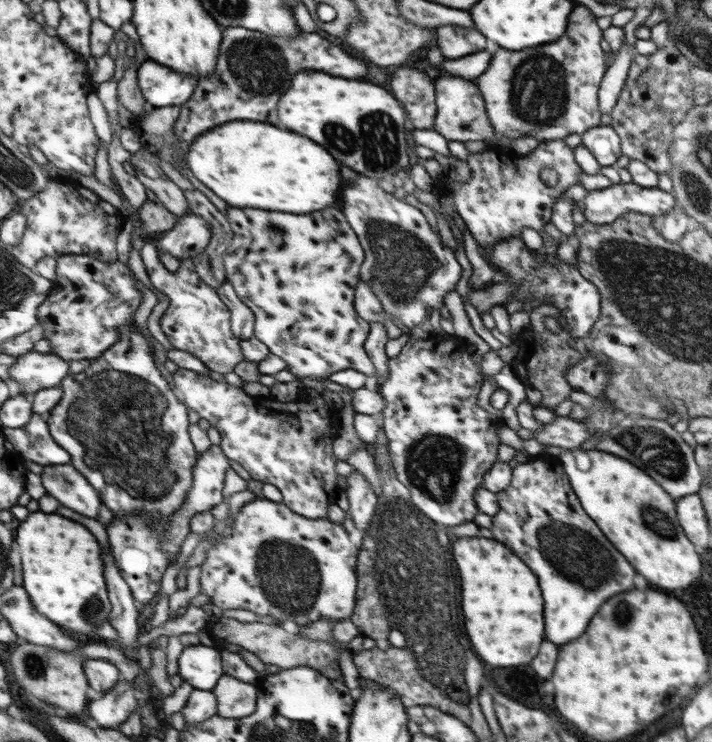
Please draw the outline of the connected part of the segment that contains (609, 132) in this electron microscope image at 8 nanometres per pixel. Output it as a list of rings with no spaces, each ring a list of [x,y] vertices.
[[[606,124],[589,128],[581,134],[582,142],[601,166],[615,166],[623,152],[620,152],[621,140],[618,133]]]

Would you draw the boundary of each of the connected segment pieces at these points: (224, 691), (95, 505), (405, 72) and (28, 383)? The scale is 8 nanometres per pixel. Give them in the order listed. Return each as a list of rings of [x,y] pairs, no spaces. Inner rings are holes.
[[[224,674],[212,690],[218,701],[217,714],[222,717],[242,718],[256,711],[256,683],[242,682],[230,674]]]
[[[73,463],[45,466],[45,472],[41,477],[48,494],[56,496],[68,508],[80,514],[98,518],[100,508],[104,504],[102,496]]]
[[[402,67],[392,78],[392,90],[408,109],[412,128],[433,130],[437,115],[435,84],[423,68]]]
[[[32,351],[18,357],[9,374],[19,383],[21,394],[37,395],[41,390],[60,387],[72,372],[70,361],[54,352]]]

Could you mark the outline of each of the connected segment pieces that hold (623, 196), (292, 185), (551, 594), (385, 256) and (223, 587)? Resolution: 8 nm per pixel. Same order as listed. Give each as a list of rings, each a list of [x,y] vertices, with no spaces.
[[[621,182],[617,185],[610,185],[609,188],[604,188],[604,190],[589,191],[583,202],[586,205],[583,212],[586,222],[592,222],[592,224],[612,224],[626,212],[638,212],[652,218],[662,217],[678,206],[672,192],[664,192],[658,187],[643,188],[634,182]]]
[[[234,122],[194,139],[185,155],[194,176],[232,208],[262,208],[298,215],[334,207],[342,186],[340,164],[314,140],[262,122]]]
[[[542,452],[519,462],[513,469],[510,484],[497,495],[500,508],[492,519],[490,530],[493,539],[514,548],[514,552],[518,552],[518,556],[522,556],[522,560],[526,560],[526,564],[530,564],[530,568],[542,576],[542,592],[546,592],[546,636],[550,636],[550,642],[560,646],[578,638],[586,630],[590,618],[610,596],[634,588],[636,570],[606,540],[606,536],[594,524],[593,517],[585,511],[556,454]]]
[[[362,174],[346,184],[340,206],[365,248],[360,280],[367,282],[380,299],[387,318],[398,321],[410,331],[428,319],[431,312],[442,308],[445,296],[455,290],[462,276],[456,251],[443,246],[440,233],[434,232],[427,224],[430,212],[422,213],[418,210],[420,206],[398,200],[392,193],[384,192],[376,179]]]
[[[258,496],[254,500],[247,502],[234,517],[232,534],[221,538],[212,545],[207,554],[207,559],[201,564],[201,593],[206,594],[210,598],[210,603],[223,610],[242,608],[242,610],[250,610],[250,612],[254,612],[258,616],[273,618],[281,623],[286,622],[286,620],[292,620],[292,622],[296,622],[299,625],[310,624],[317,620],[329,620],[335,624],[338,621],[343,621],[344,618],[351,618],[355,611],[354,600],[357,600],[356,586],[358,586],[358,578],[356,578],[356,556],[358,556],[358,548],[350,542],[346,530],[339,523],[331,522],[328,517],[311,519],[310,517],[302,516],[301,513],[294,512],[289,505],[268,500],[263,496]]]

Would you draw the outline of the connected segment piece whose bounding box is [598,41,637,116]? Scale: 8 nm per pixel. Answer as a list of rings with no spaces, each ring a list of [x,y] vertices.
[[[626,41],[623,42],[623,45],[616,52],[610,68],[606,70],[606,76],[603,76],[600,83],[598,100],[600,100],[601,116],[602,114],[611,114],[624,88],[633,56],[636,54],[636,49],[630,47]]]

